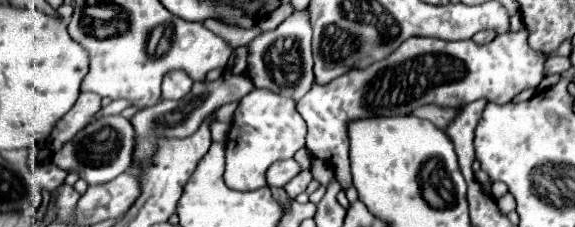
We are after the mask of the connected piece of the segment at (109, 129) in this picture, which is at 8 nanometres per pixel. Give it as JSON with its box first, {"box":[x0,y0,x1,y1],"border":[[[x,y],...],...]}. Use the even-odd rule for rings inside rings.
{"box":[52,116,136,184],"border":[[[100,116],[64,144],[64,148],[52,156],[52,162],[66,172],[76,172],[86,184],[106,184],[130,168],[134,144],[136,136],[130,120],[124,116]]]}

